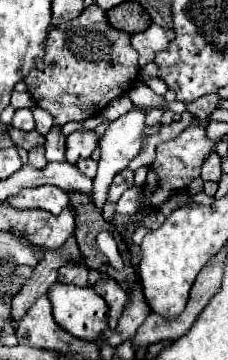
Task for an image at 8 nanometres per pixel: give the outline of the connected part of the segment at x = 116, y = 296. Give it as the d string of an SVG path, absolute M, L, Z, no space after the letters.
M108 277L104 281L98 281L94 285L94 291L108 303L108 307L110 307L108 327L116 329L118 319L120 319L126 303L128 303L128 293L122 287L118 287L118 283L114 283L114 279L108 279Z

